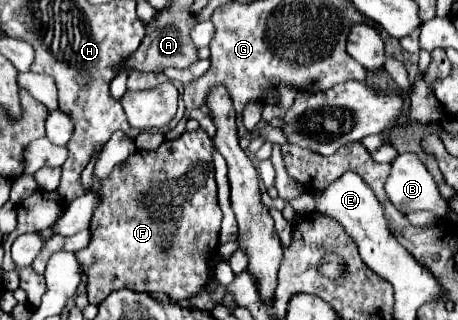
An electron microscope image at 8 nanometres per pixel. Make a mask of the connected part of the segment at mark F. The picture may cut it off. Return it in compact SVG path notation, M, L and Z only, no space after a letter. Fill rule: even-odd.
M197 128L193 132L185 132L181 134L177 140L167 140L163 142L157 150L149 152L149 150L137 150L135 154L131 154L125 162L113 166L113 170L109 172L107 180L99 180L93 174L93 182L91 182L91 190L99 196L99 206L93 210L93 218L91 218L91 242L87 248L79 250L75 256L83 268L83 274L87 276L87 296L91 304L99 304L101 300L105 300L113 290L119 288L131 288L137 292L149 292L149 294L165 294L171 302L179 302L185 298L193 298L205 284L207 284L207 268L209 268L209 258L215 252L217 244L219 244L219 226L221 226L221 208L217 204L217 184L215 184L215 170L213 170L213 140L207 136L207 132L203 128Z

